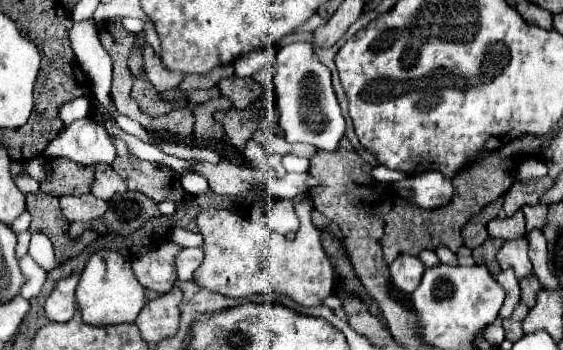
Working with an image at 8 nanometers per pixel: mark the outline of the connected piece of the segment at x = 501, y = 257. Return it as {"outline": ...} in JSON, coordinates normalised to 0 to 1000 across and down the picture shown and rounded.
{"outline":[[[931,677],[899,689],[895,706],[885,717],[885,751],[895,751],[895,763],[909,763],[920,797],[945,786],[945,757],[938,740],[938,689]]]}

